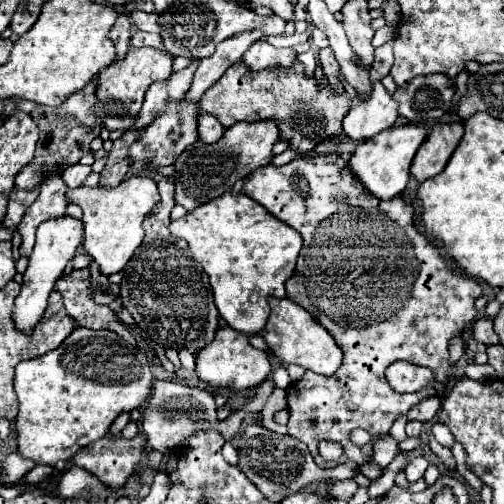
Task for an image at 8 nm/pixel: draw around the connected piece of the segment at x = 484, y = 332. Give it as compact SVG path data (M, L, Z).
M478 318L474 322L474 338L486 346L492 346L492 344L500 344L500 338L498 334L494 332L494 326L492 326L492 320L490 318Z

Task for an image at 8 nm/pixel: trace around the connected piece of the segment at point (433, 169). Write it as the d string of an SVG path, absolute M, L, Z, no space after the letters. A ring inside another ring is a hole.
M462 122L434 124L428 138L422 142L412 160L412 176L416 176L416 180L422 182L426 178L440 174L446 162L450 160L452 152L456 150L462 134L464 134Z

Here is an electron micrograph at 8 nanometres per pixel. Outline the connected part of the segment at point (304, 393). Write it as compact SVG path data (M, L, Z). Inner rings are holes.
M342 154L298 156L284 166L268 164L250 174L242 192L262 204L278 220L300 232L304 246L300 250L296 270L286 282L286 296L308 310L330 332L344 354L342 368L338 368L332 376L322 376L308 370L302 380L292 382L286 388L290 412L288 434L308 446L314 462L320 468L334 468L334 464L344 464L348 460L354 460L358 466L368 464L374 444L358 448L350 442L350 432L354 428L364 428L374 440L384 438L398 416L404 416L424 398L436 396L434 388L398 394L384 378L386 366L396 360L428 366L438 374L438 382L448 386L456 374L456 366L450 364L450 340L462 336L462 332L476 318L474 302L482 296L482 288L476 280L458 276L448 268L428 238L414 228L412 208L402 198L396 196L392 200L378 200L370 196L362 184L354 182L354 176L350 176L348 170L348 160ZM310 420L316 420L316 426L310 428ZM320 440L340 442L344 446L342 462L322 460L316 448Z

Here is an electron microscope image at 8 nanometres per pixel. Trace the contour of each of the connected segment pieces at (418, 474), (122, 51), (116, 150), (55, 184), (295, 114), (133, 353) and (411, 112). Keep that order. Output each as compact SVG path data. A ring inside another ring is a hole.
M416 456L416 458L412 458L410 464L408 464L406 470L404 470L408 482L416 482L418 478L422 478L424 472L426 472L426 468L428 468L428 464L430 464L430 462L428 462L424 456Z
M120 14L112 32L110 32L110 38L114 40L116 44L116 58L120 60L122 56L126 56L128 48L130 48L130 38L132 38L132 22L130 22L130 14Z
M144 128L140 130L126 130L122 138L118 138L114 142L114 148L108 154L108 162L104 166L104 170L100 172L100 186L118 186L126 172L132 168L130 162L130 146L134 144L134 140L138 140L138 136L142 136Z
M52 174L38 186L38 198L32 202L32 206L26 210L22 222L18 224L18 230L22 234L22 254L28 256L34 246L36 228L50 218L64 216L66 214L66 192L68 186L62 180L60 174Z
M238 60L202 96L200 108L216 116L224 128L242 120L276 118L280 122L282 140L292 140L292 148L298 148L298 152L310 152L320 140L342 134L342 116L346 116L350 100L346 94L330 96L330 86L326 82L322 92L318 92L316 80L304 76L302 62L298 62L298 68L290 68L290 72L250 72Z
M78 326L58 348L16 366L14 390L20 402L16 416L18 454L36 464L48 466L54 466L58 460L70 460L82 446L102 438L120 412L142 408L146 396L150 396L152 382L154 378L148 356L140 348L130 346L112 330L90 330Z
M428 74L414 78L406 88L394 92L398 114L408 122L438 120L452 106L456 94L454 80L446 74Z

